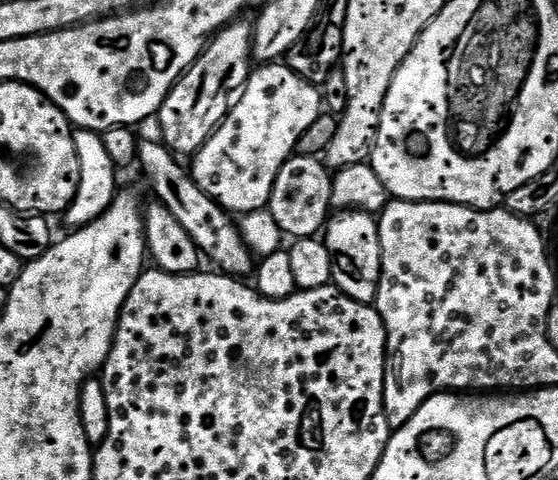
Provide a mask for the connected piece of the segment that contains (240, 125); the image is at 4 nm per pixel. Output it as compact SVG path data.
M285 64L259 65L246 81L244 89L237 95L221 124L214 134L193 155L192 175L196 184L208 197L234 216L245 216L269 207L272 184L280 168L298 149L300 136L308 132L312 120L323 113L323 91L308 80L296 76Z

